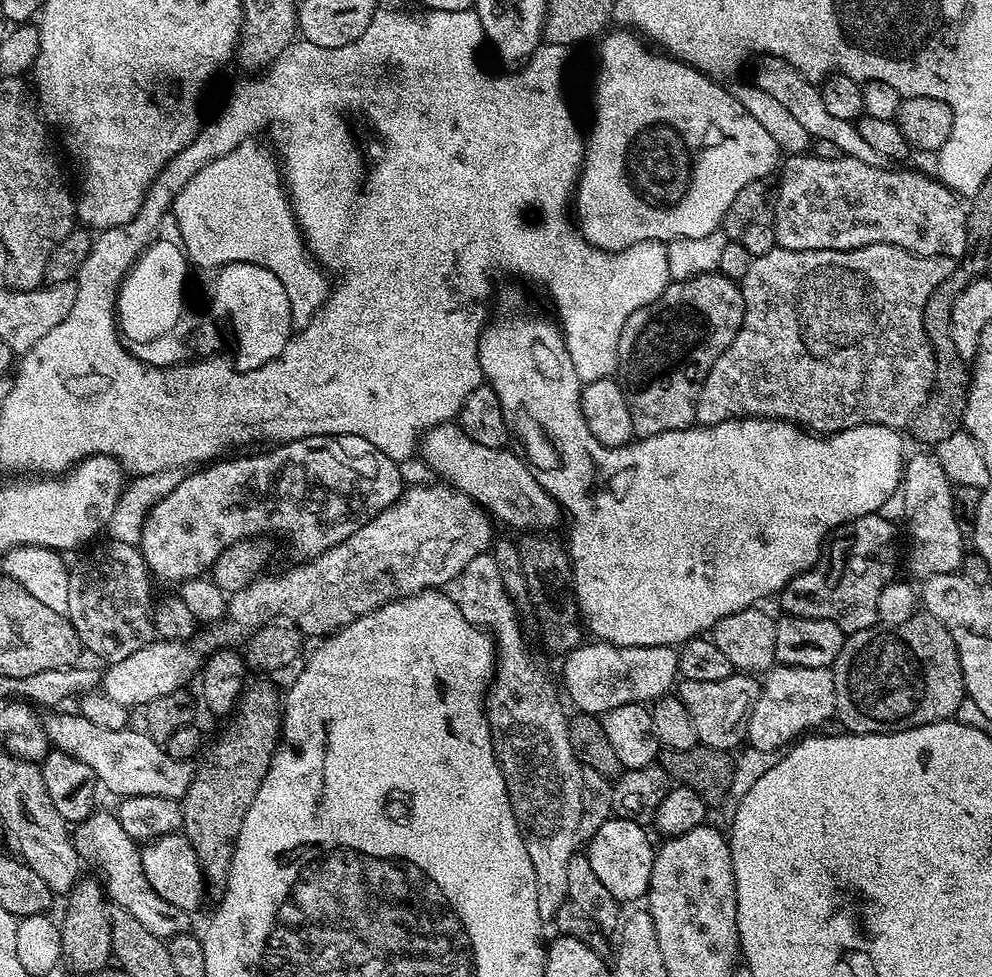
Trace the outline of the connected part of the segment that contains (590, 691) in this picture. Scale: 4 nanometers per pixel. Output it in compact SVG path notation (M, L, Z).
M585 642L563 657L563 695L572 699L573 709L577 713L588 713L597 717L618 706L655 702L660 697L669 695L677 683L676 653L677 649L667 644L623 648L617 644Z

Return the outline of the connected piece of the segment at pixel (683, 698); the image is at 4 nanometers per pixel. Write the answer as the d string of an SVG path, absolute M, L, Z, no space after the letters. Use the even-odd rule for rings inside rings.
M733 674L730 678L722 678L722 682L681 679L678 695L682 706L686 706L686 712L690 714L690 722L694 722L697 741L705 748L726 753L731 753L732 748L739 749L745 743L748 719L760 696L760 686L761 681L752 674Z

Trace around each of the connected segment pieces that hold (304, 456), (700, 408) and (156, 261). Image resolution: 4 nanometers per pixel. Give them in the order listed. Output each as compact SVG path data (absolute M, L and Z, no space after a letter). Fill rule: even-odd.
M307 436L257 452L260 452L257 456L237 455L240 456L237 460L220 458L199 470L189 471L175 490L148 511L138 547L149 573L159 583L161 580L179 586L185 580L193 580L211 569L226 546L263 537L266 534L263 532L286 536L293 554L300 556L296 558L318 557L382 514L406 487L397 461L354 436Z
M871 244L865 248L851 248L849 252L842 250L786 250L782 247L771 248L766 254L755 257L747 272L746 278L738 281L740 293L744 299L744 317L742 326L730 342L728 349L714 362L706 382L702 386L702 394L698 394L696 407L696 424L707 426L722 424L727 420L745 418L763 418L766 420L786 420L813 434L831 434L841 432L854 426L873 424L897 430L909 427L914 414L932 394L936 381L936 359L934 350L926 338L926 330L922 326L922 310L926 298L937 295L941 291L940 284L952 280L952 272L957 261L951 256L919 256L907 252L893 244Z
M164 238L153 240L150 247L143 252L132 269L124 277L124 281L120 283L120 293L116 296L116 319L118 321L118 331L129 352L138 350L136 355L139 360L142 358L150 358L150 362L154 360L158 364L158 352L150 354L148 350L156 348L158 344L152 346L150 338L158 338L158 332L148 332L148 324L146 324L146 332L142 336L142 320L152 320L160 314L161 310L168 306L175 306L179 299L181 291L182 278L182 262L179 261L184 253L183 247L175 239L164 241ZM134 338L144 338L144 340L134 340Z

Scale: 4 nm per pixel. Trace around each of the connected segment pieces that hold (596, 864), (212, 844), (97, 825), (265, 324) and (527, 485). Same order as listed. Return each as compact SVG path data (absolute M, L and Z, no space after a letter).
M619 818L608 819L600 826L592 840L586 844L586 855L594 874L598 874L602 886L610 890L614 899L621 902L647 897L651 886L651 872L655 864L654 844L648 841L645 825Z
M271 679L257 680L260 680L257 684L249 683L243 689L234 715L228 721L233 720L212 748L212 760L195 769L190 786L182 797L183 835L194 846L194 854L198 854L207 887L211 891L213 888L216 894L223 893L228 886L232 855L246 810L250 810L250 802L254 802L258 786L262 786L262 778L266 778L270 770L282 736L282 692L268 681Z
M97 810L86 817L82 823L75 825L71 833L72 844L76 847L77 854L85 861L100 867L98 873L102 881L107 899L113 905L127 910L150 930L150 934L161 938L182 935L192 927L193 917L186 910L174 906L174 902L166 902L159 894L154 894L150 882L146 882L146 870L142 870L140 857L141 845L132 839L126 830L122 830L120 819L111 811Z
M250 263L224 264L215 269L213 276L213 282L208 282L205 286L203 283L202 290L197 290L194 294L197 314L208 311L212 315L212 321L200 332L200 345L197 346L195 355L200 358L223 357L224 335L229 328L232 340L236 343L236 371L250 372L271 360L277 360L293 338L290 330L298 330L290 322L294 320L294 309L290 307L290 298L282 284L274 278L264 278L263 269Z
M453 421L431 428L421 437L420 456L429 469L447 485L466 493L497 521L502 520L520 532L552 530L562 524L562 509L538 482L531 465L511 449L483 446L474 442Z

